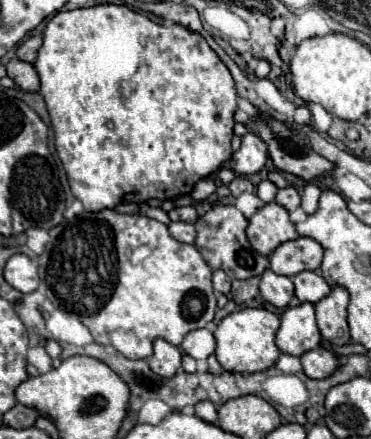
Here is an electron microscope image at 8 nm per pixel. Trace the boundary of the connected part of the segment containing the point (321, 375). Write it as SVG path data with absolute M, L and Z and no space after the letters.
M322 347L312 349L308 353L302 353L300 363L302 363L304 375L310 377L310 379L326 379L340 365L338 357L334 353L330 353L330 351L326 351L326 349L322 349Z

